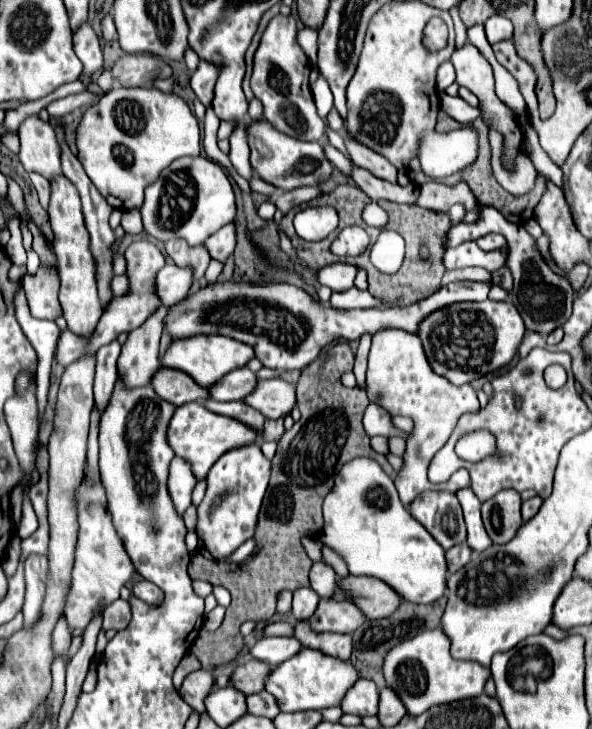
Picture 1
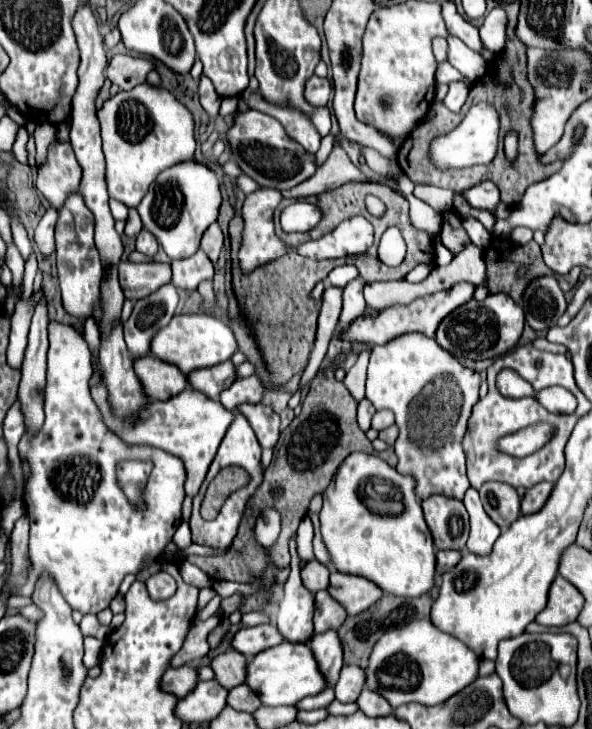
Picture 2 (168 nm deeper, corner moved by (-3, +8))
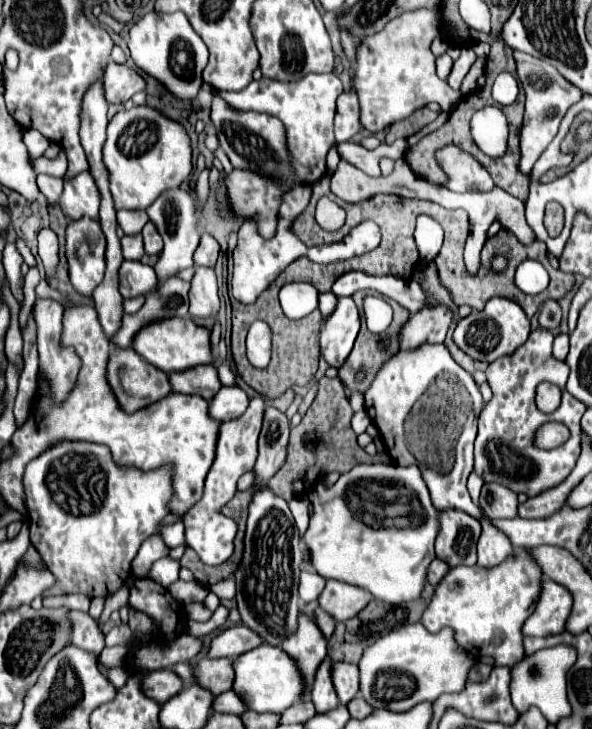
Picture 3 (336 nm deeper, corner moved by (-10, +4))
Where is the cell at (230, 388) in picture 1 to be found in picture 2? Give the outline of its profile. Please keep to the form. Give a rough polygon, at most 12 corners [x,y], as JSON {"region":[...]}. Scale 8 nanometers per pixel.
{"region":[[231,360],[187,374],[191,388],[217,400],[235,380]]}

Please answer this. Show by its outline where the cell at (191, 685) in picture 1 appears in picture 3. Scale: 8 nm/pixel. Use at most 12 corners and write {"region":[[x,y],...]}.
{"region":[[154,670],[142,678],[142,690],[166,702],[184,682],[174,670]]}

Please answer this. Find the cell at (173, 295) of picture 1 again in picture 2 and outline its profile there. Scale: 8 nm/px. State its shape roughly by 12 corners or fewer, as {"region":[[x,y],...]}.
{"region":[[121,260],[125,298],[149,296],[171,280],[171,266]]}

